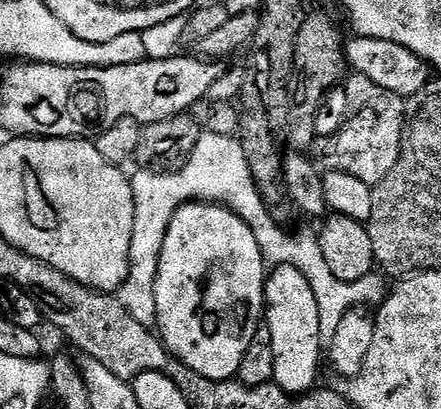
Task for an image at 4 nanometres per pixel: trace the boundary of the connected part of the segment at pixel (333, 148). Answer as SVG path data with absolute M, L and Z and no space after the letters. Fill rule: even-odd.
M352 75L346 81L347 104L351 113L347 121L339 128L339 133L324 146L324 169L333 172L353 174L353 178L361 178L361 182L372 186L380 184L397 166L399 151L403 145L401 133L405 123L404 97L393 94L379 94L377 82L369 82L369 78ZM351 79L351 81L349 81Z

